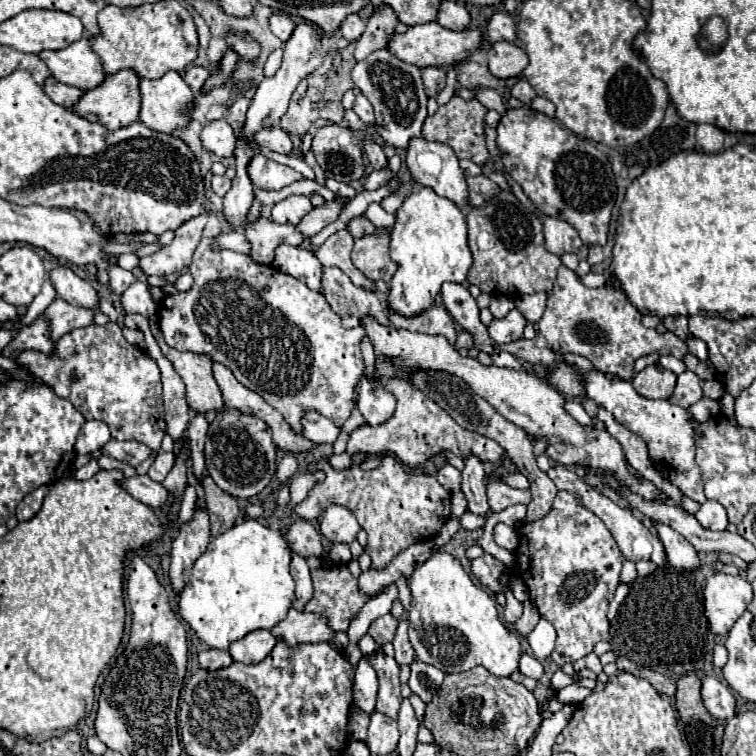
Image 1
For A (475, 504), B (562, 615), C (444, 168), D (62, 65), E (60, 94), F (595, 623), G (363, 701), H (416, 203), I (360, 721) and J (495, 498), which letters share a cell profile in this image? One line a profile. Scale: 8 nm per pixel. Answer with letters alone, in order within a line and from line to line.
A
B F
C
D
E
G
H
I
J

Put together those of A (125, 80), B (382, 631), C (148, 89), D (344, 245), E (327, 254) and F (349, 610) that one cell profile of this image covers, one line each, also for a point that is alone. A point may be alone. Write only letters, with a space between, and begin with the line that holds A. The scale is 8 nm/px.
A
B
C
D E
F

